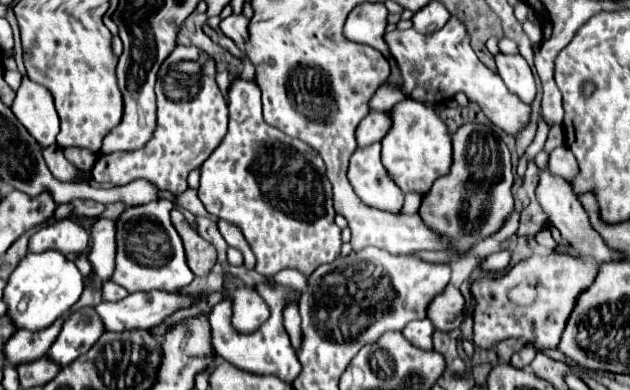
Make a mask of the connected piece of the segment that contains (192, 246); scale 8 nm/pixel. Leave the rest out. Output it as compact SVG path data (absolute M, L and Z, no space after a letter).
M176 208L172 210L172 224L184 242L186 260L188 260L190 270L196 276L206 276L216 264L216 248L210 242L206 242Z

